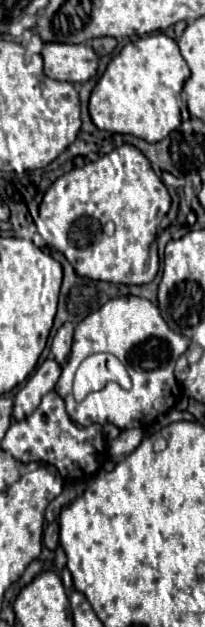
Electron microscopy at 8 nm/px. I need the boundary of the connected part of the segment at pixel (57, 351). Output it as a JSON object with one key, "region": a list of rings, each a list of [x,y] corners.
{"region":[[[64,323],[54,339],[52,339],[52,355],[54,359],[58,361],[58,365],[66,365],[68,363],[68,357],[70,357],[70,347],[72,347],[72,337],[74,337],[74,325],[72,323]]]}

